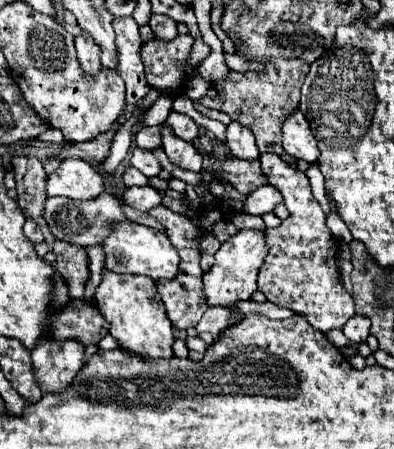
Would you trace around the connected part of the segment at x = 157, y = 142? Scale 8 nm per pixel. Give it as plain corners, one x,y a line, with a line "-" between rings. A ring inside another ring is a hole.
158,126
140,128
140,131
134,136
134,141
137,147
146,148
146,150
160,148
160,146
162,146
160,128
158,128

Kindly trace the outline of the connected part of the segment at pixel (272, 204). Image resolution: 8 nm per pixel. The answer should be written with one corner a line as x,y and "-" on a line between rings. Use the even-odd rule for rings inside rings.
262,186
260,190
252,192
252,196
246,198
246,204
244,204
244,212
248,214
266,214
266,212
272,212
278,204
282,204
284,198
280,194
280,190
276,186

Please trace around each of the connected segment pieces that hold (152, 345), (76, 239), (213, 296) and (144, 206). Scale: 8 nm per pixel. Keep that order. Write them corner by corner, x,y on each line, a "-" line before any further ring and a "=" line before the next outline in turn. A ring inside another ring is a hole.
104,270
94,300
96,300
96,308
110,324
110,336
116,338
122,350
136,354
144,360
168,360
174,356
172,352
174,330
152,278
114,274
110,270
=
100,194
100,198
94,200
84,200
84,202
76,202
70,198
48,198
44,204
44,220
48,222
50,232
54,234
54,238
60,238
64,242
76,244
76,246
96,246
100,244
108,232
110,232
110,224
116,220
124,220
126,216
120,210
118,198
114,194
=
240,230
236,236
228,238
216,252
214,266
202,274
206,304
208,306
228,306
228,304
252,298
252,294
256,292
256,276
264,262
266,252
268,250
264,242
264,232
260,230
=
132,186
124,190
124,200
128,206
140,212
148,212
162,202
162,194
152,186

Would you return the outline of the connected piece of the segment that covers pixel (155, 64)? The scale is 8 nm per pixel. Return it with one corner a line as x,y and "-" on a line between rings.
178,34
174,40
150,40
142,44
142,64
146,80
164,94
184,94
188,88
186,64
194,46
192,34

